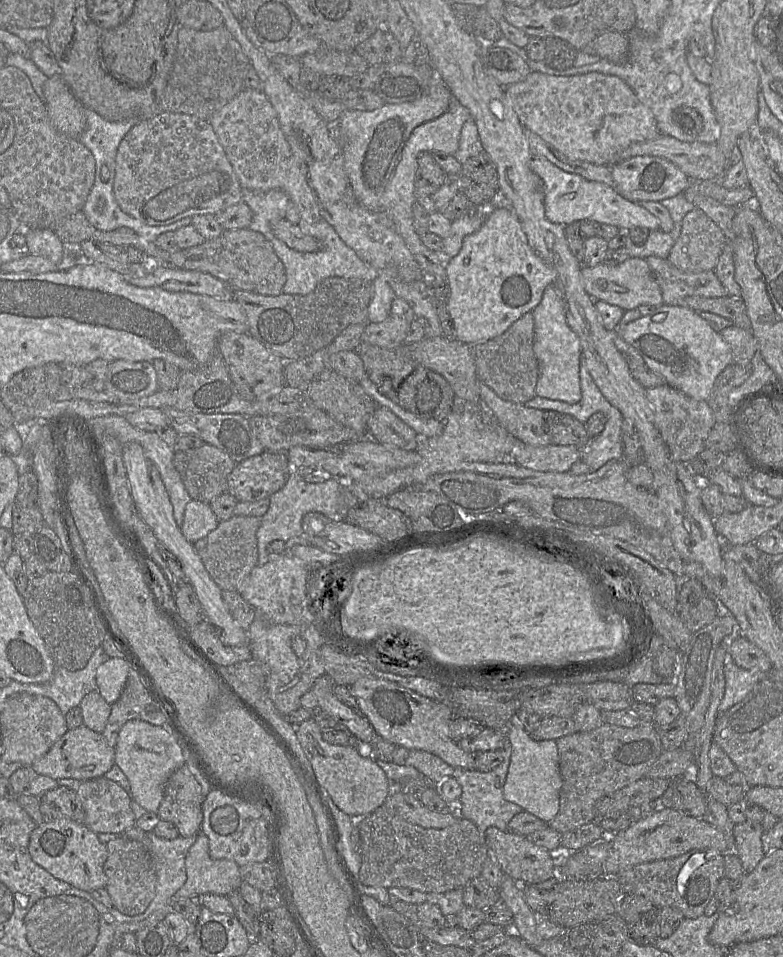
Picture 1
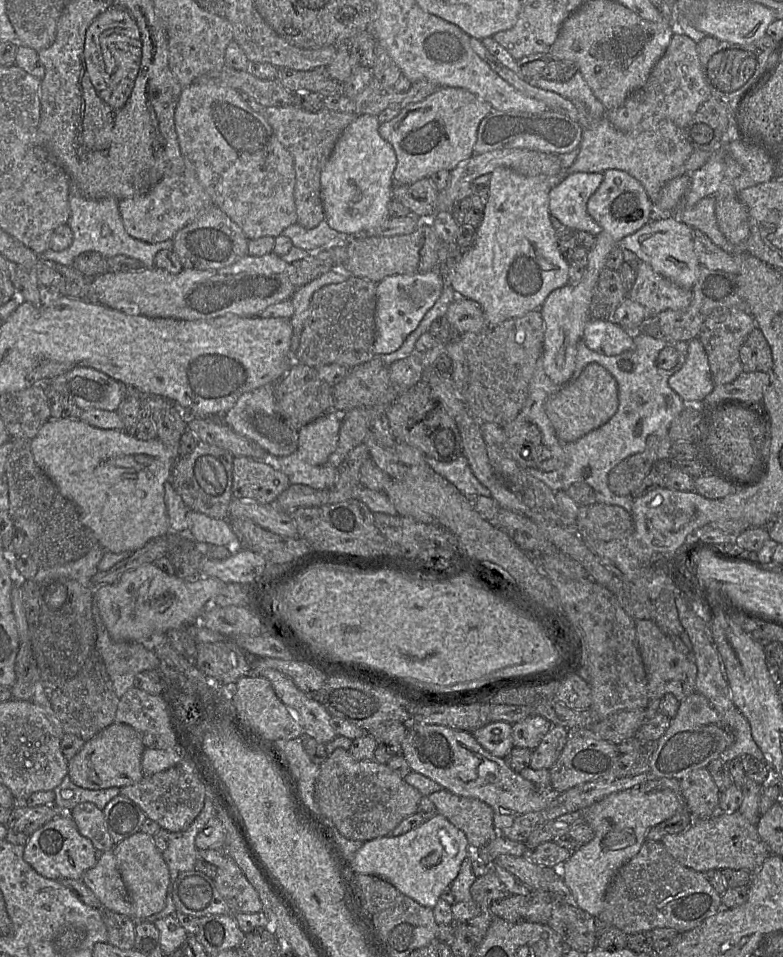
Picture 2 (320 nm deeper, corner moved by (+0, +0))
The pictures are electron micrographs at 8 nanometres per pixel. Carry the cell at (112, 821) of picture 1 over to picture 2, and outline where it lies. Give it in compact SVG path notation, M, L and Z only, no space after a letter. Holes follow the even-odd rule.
M83 802L76 805L70 812L79 832L88 838L95 849L102 852L114 849L114 841L109 834L104 812L95 804Z

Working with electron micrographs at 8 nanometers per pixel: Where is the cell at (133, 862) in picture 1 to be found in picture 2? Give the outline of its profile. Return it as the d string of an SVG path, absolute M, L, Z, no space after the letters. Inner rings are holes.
M113 850L103 852L95 866L83 874L81 881L95 894L103 908L133 916L133 905L117 868Z

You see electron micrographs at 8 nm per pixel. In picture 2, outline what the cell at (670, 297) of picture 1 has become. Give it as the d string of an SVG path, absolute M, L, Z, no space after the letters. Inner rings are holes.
M641 261L628 296L644 307L648 318L664 310L687 308L692 300L692 290L678 286L655 272L648 263Z

